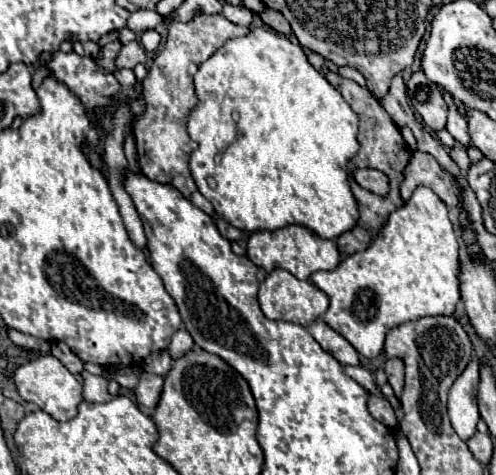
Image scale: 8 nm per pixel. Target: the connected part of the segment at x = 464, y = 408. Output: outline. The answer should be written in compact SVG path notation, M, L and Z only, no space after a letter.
M473 359L449 389L447 409L451 425L463 441L471 439L477 433L477 421L479 421L477 383L479 383L479 363Z

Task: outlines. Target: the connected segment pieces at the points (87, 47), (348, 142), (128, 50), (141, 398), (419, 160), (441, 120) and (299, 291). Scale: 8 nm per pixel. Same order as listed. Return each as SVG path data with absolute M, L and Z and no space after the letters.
M92 41L86 43L76 42L73 44L73 50L81 56L90 56L96 59L99 54L100 47L97 43Z
M261 27L245 37L231 39L199 65L195 95L197 105L189 113L191 125L187 129L199 147L191 153L189 167L197 189L213 203L219 217L247 233L303 225L321 239L337 239L355 225L359 215L349 187L347 163L359 151L359 117L343 95L307 61L299 45Z
M133 39L133 41L129 41L129 43L123 45L123 49L119 51L119 55L117 55L117 59L115 59L115 65L117 65L117 67L129 67L129 69L133 69L135 65L145 63L145 59L147 59L145 49L141 47L139 41Z
M143 373L141 375L141 381L135 389L135 397L137 397L137 403L139 405L145 405L145 407L155 407L161 399L161 393L163 393L163 377L161 375L155 375L155 373Z
M413 151L411 161L409 161L407 169L405 169L403 183L405 183L405 187L399 187L403 201L407 201L419 185L425 185L447 205L449 218L459 237L459 259L461 261L461 253L465 251L465 246L463 246L458 225L458 191L451 176L444 171L431 155L425 155L421 151Z
M417 71L407 81L407 93L415 111L423 117L425 125L433 131L445 129L447 123L447 103L435 83L429 83L423 71Z
M275 269L267 275L267 279L259 287L259 303L267 319L271 321L289 321L297 325L311 325L317 317L321 317L329 309L329 299L323 291L319 291L309 281L299 281L285 269Z

